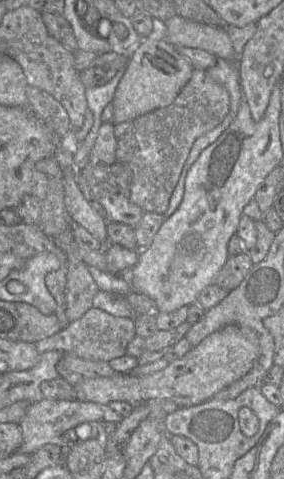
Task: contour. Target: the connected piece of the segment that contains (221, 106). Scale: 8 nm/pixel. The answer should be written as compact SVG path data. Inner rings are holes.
M194 69L190 80L170 105L146 113L134 120L115 124L116 161L128 165L132 170L130 200L143 212L163 215L168 208L170 198L194 142L218 126L228 114L229 108L230 96L228 91L221 84L215 82L206 70Z

